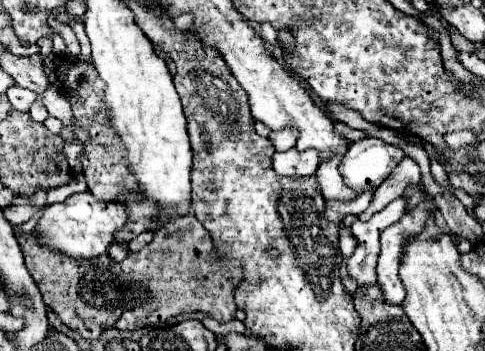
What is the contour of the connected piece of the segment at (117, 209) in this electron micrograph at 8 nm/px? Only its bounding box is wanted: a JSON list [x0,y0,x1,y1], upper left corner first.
[36,193,128,259]

